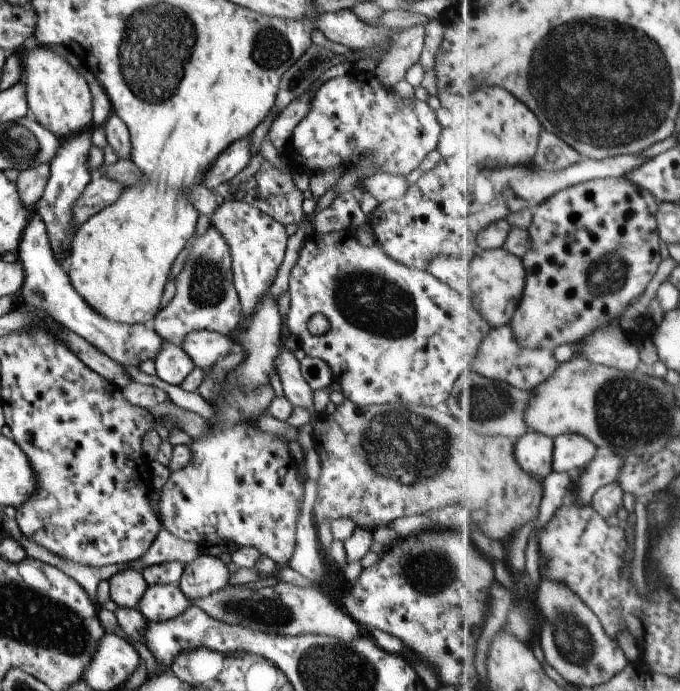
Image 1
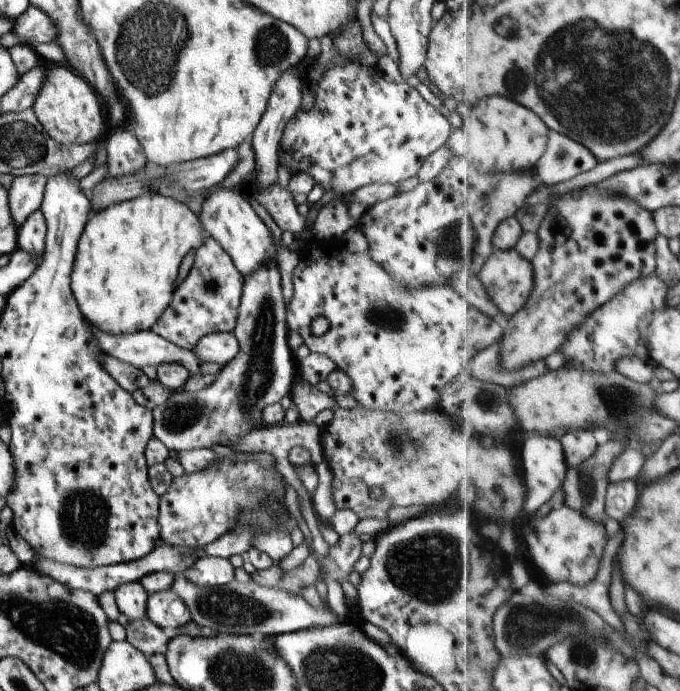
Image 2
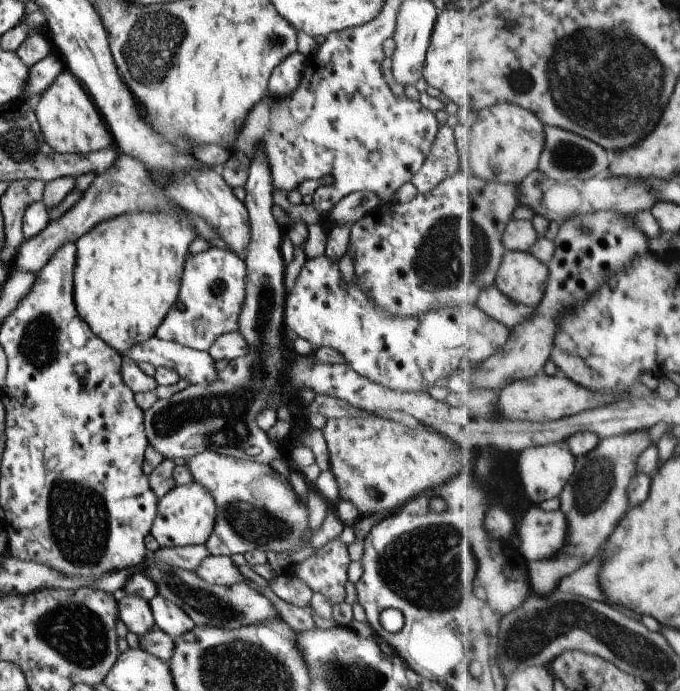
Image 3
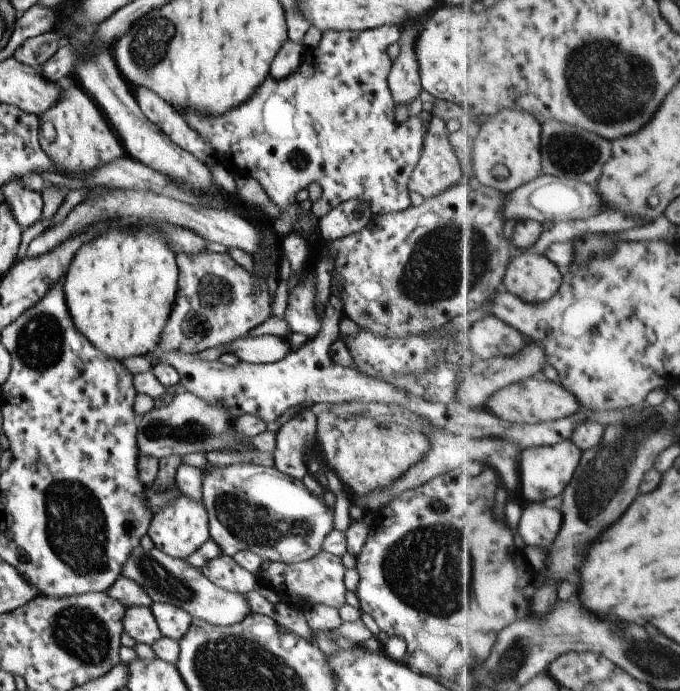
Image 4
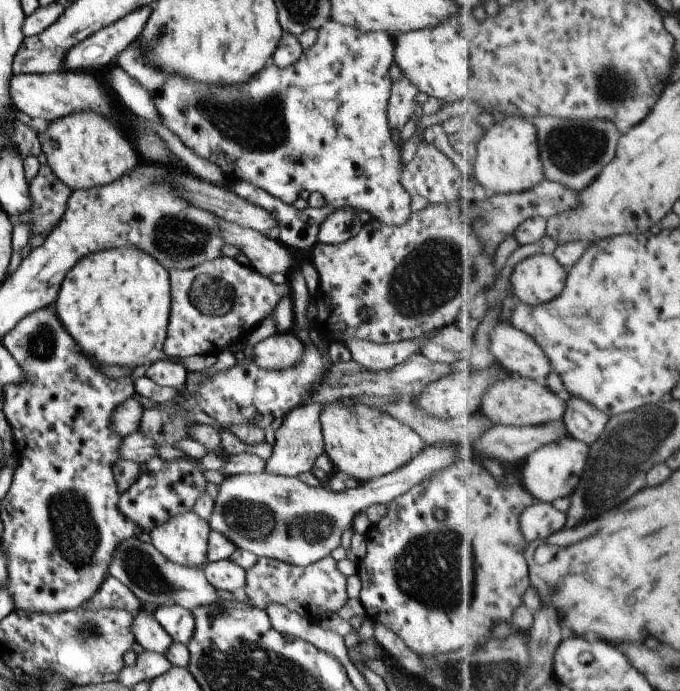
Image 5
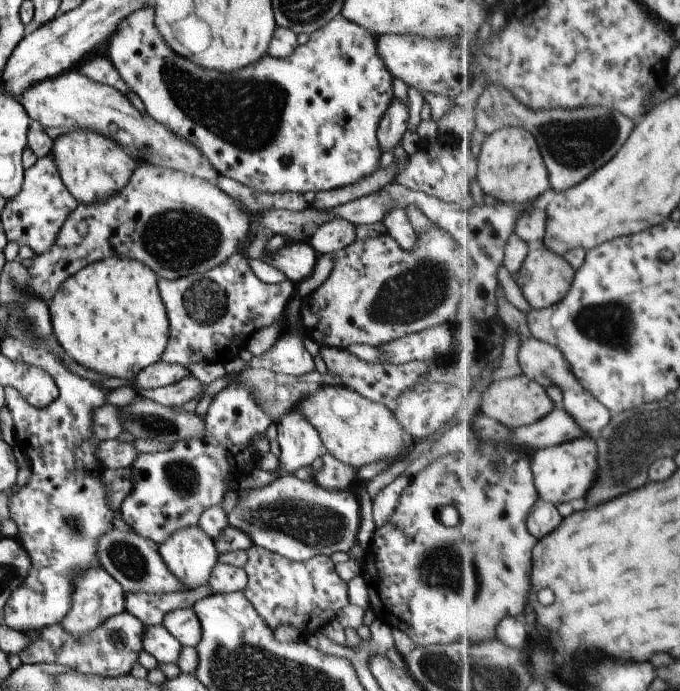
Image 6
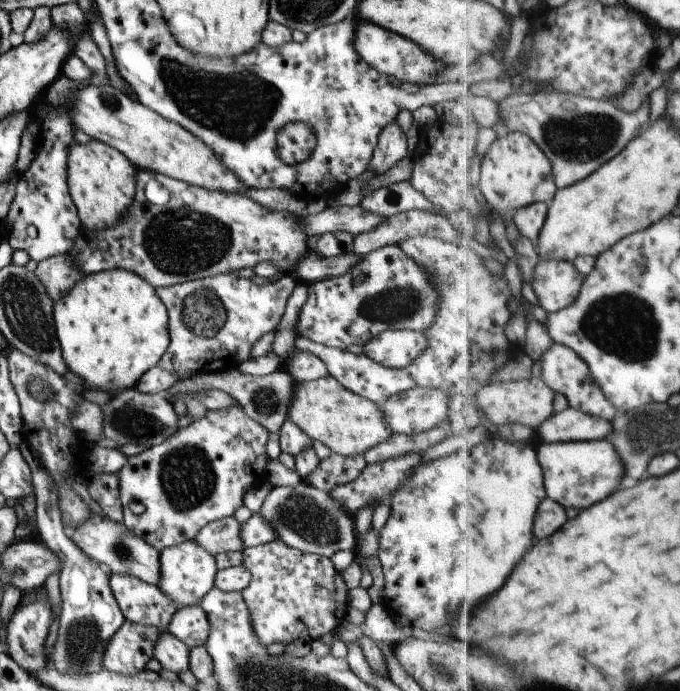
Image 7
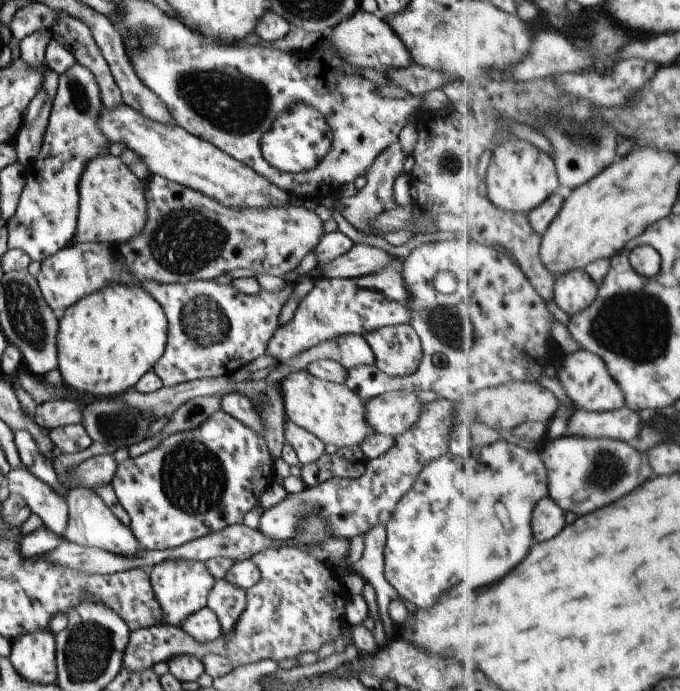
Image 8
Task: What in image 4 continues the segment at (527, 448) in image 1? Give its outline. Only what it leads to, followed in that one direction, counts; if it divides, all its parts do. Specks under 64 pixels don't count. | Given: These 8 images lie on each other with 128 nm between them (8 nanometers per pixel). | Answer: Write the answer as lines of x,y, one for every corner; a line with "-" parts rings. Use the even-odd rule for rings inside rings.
572,440
554,445
528,448
523,451
520,460
520,486
522,494
529,503
542,503
553,496
563,496
584,459
584,451

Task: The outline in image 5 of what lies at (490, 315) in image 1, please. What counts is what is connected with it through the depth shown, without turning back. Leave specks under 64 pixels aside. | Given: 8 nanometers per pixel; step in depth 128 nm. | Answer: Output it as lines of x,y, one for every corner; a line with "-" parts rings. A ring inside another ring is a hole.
538,253
517,263
510,280
514,296
532,306
557,299
567,281
568,270
554,255

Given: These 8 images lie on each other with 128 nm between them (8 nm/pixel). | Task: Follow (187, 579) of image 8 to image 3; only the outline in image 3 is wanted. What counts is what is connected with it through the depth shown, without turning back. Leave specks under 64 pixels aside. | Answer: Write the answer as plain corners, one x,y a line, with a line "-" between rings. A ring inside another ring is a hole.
195,481
191,484
174,485
165,496
156,502
156,515
150,532
160,548
204,545
215,524
215,502
211,494

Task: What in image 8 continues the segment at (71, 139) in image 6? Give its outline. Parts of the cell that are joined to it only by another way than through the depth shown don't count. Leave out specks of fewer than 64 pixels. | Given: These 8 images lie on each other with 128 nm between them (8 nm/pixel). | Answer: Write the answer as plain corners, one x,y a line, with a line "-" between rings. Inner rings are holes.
107,153
105,156
89,160
77,184
77,194
79,206
71,244
127,244
129,240
133,240
133,236
139,236
139,232
143,230
147,220
145,182
139,180
119,157

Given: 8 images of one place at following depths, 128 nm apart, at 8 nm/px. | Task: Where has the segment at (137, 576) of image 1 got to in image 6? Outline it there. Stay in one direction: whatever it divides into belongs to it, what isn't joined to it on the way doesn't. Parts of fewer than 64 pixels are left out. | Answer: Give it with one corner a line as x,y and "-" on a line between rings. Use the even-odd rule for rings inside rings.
145,625
141,645
142,650
150,654
157,664
175,663
182,648
162,625

